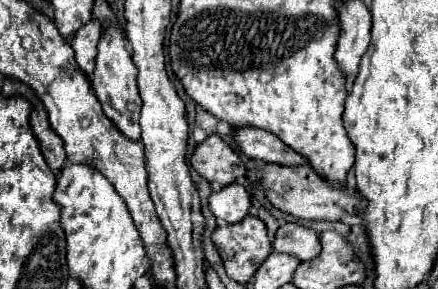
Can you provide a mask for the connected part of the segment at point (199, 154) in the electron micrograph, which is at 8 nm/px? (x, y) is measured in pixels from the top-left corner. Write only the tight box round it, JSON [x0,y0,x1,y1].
[190,135,246,187]

